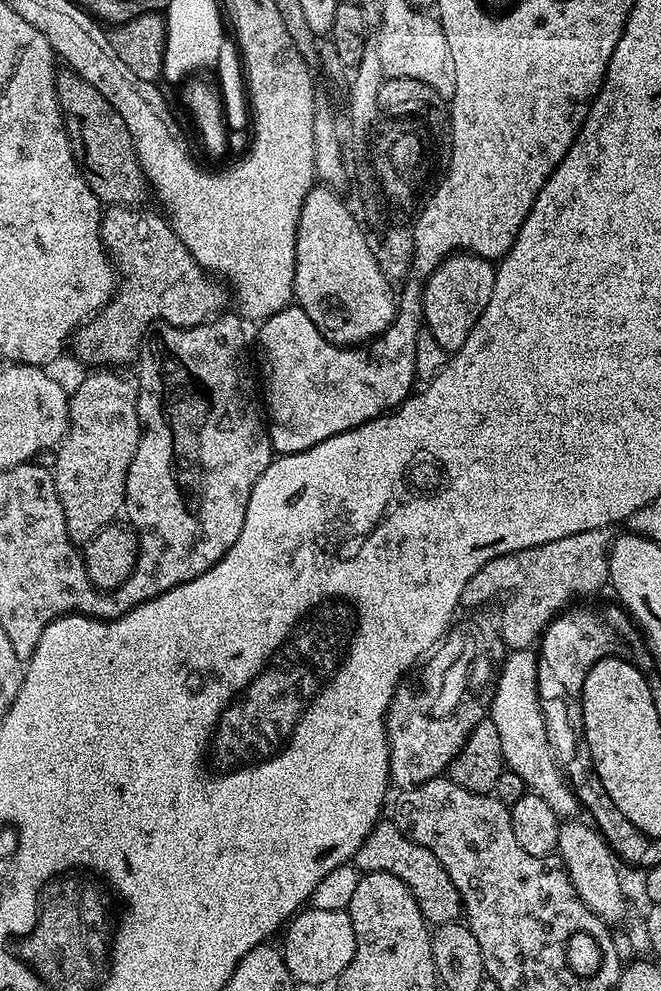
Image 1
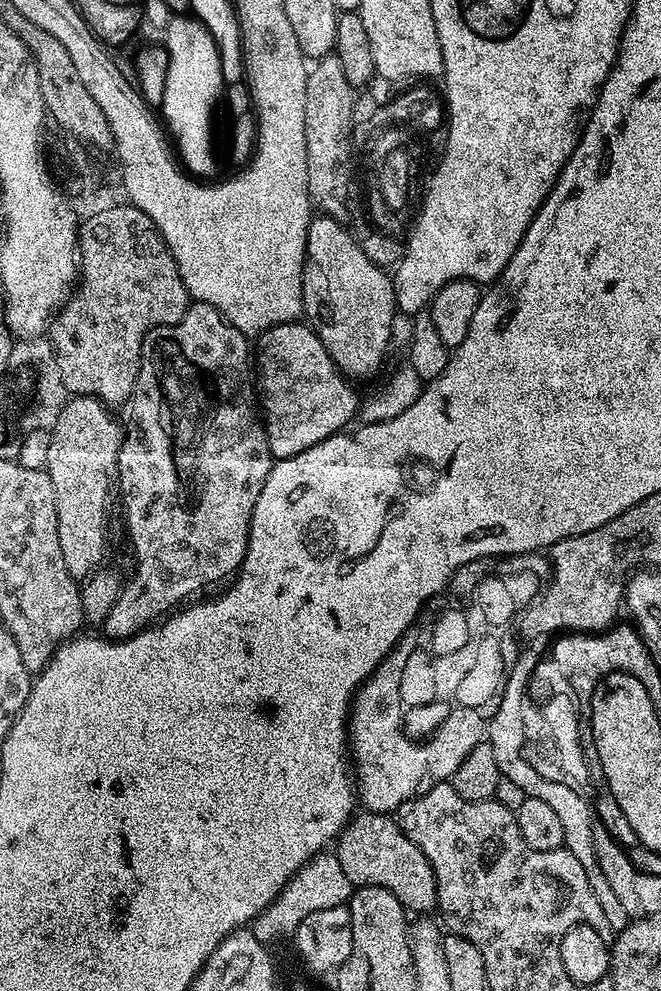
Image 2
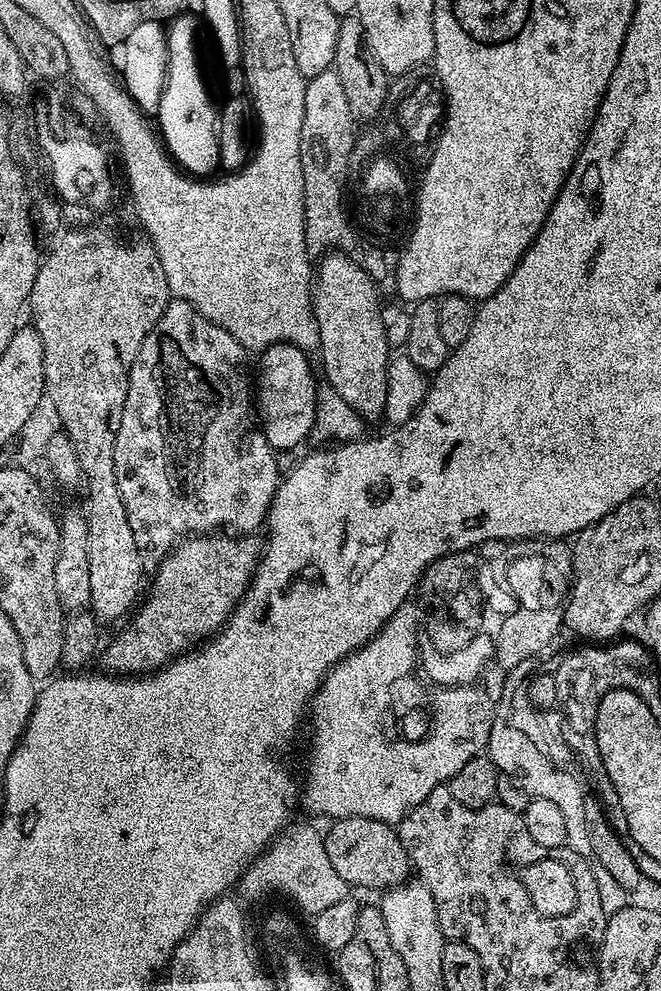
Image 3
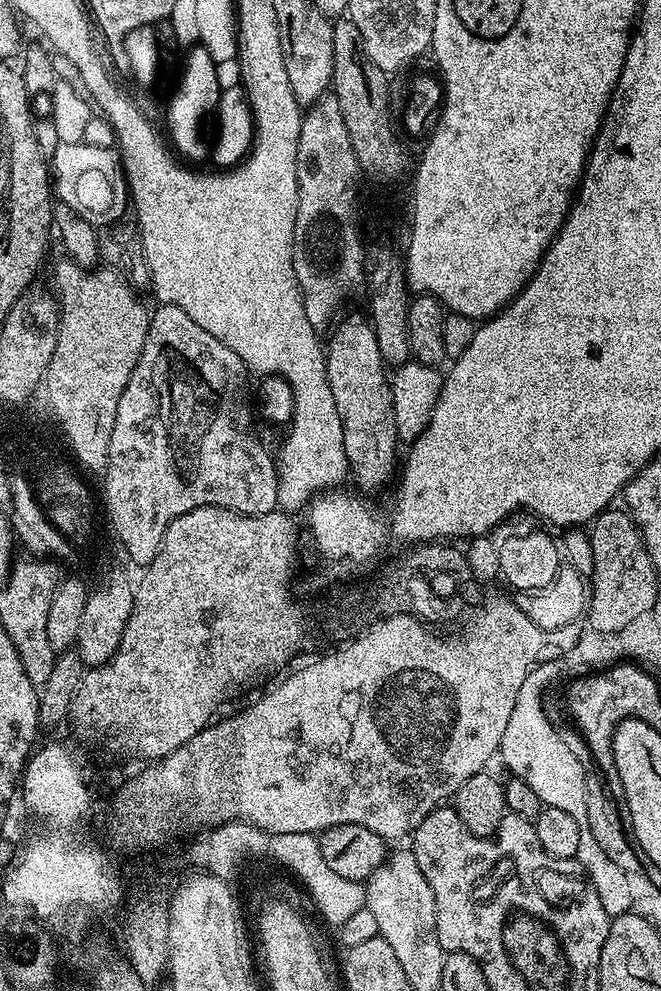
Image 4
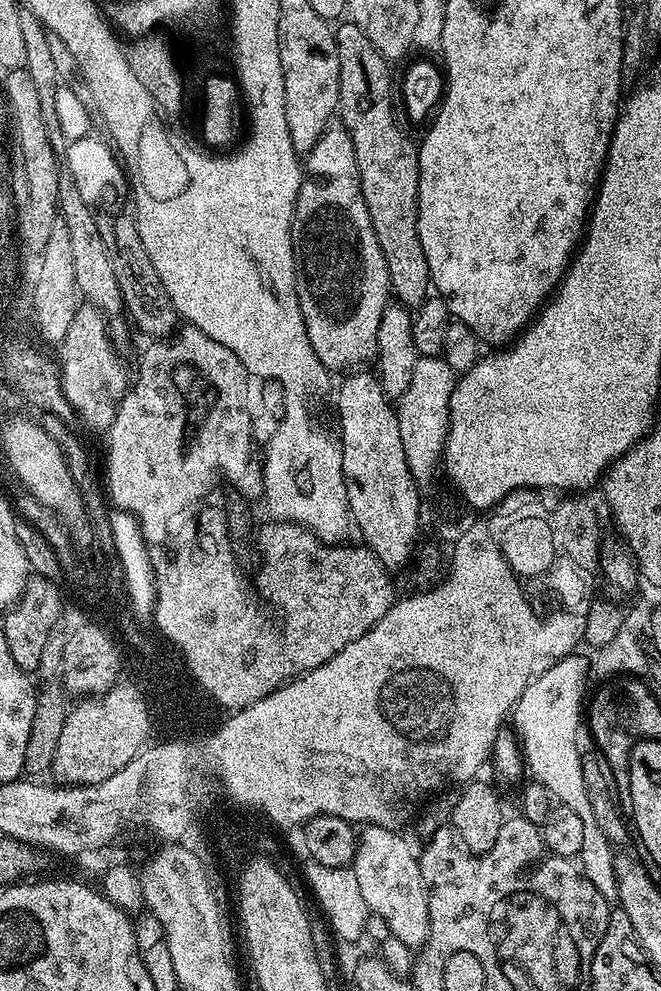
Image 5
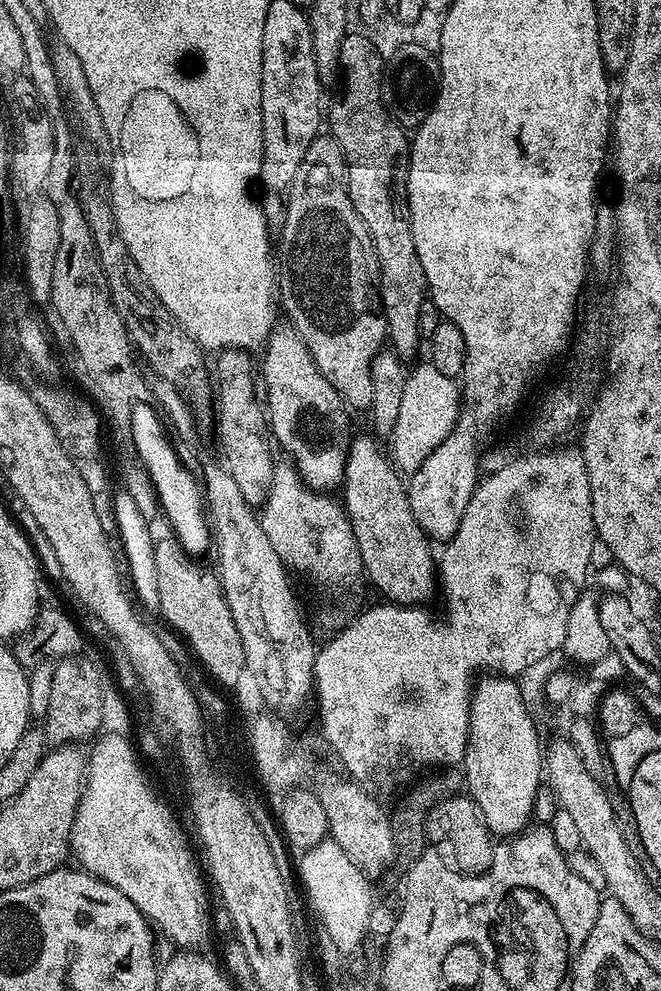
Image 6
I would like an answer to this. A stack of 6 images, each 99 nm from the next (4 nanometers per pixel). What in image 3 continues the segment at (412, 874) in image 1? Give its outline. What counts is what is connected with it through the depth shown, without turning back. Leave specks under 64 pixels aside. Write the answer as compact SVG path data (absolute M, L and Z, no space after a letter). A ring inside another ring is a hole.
M347 816L332 820L328 832L323 833L326 855L329 856L334 870L353 889L397 888L410 876L410 861L400 841L400 833L391 824L383 824L374 818Z

